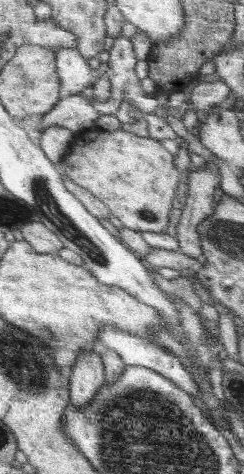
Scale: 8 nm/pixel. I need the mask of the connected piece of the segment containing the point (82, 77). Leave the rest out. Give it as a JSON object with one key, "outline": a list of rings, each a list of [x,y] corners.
{"outline":[[[57,48],[60,79],[64,79],[64,99],[70,95],[89,94],[92,85],[100,77],[99,70],[92,70],[88,60],[74,48]]]}

